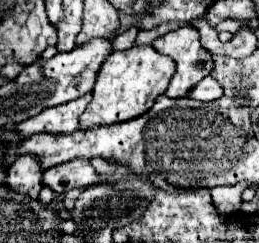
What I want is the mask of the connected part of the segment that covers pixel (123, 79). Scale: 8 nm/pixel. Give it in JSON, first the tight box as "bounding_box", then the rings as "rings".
{"bounding_box":[81,46,173,130],"rings":[[[133,46],[129,50],[109,54],[107,60],[101,64],[101,70],[97,72],[95,88],[92,90],[93,100],[81,114],[81,130],[97,124],[115,124],[137,118],[153,106],[157,96],[167,90],[173,74],[173,58],[167,58],[153,46]]]}

